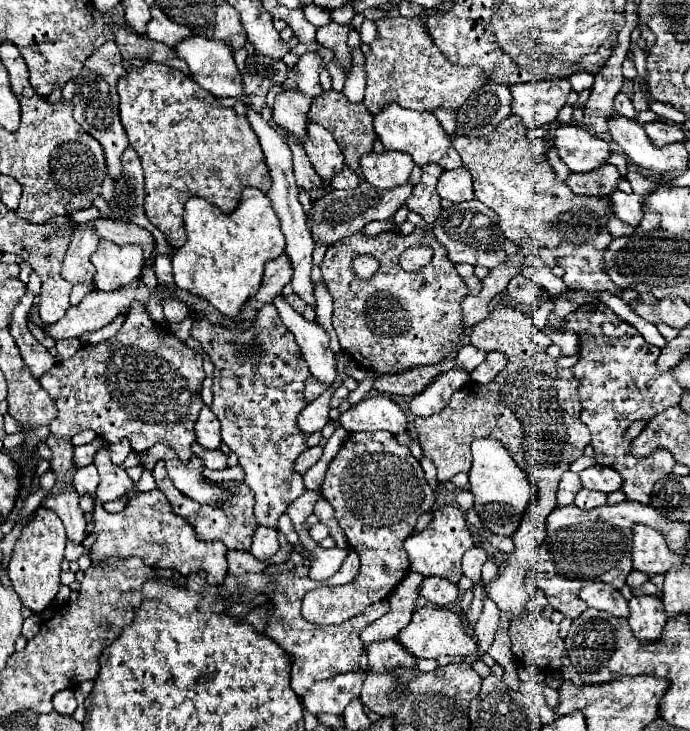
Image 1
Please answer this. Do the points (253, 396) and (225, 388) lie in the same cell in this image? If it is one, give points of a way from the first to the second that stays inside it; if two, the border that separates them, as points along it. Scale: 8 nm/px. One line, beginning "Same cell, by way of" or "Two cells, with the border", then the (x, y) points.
Same cell, by way of (237, 398)

